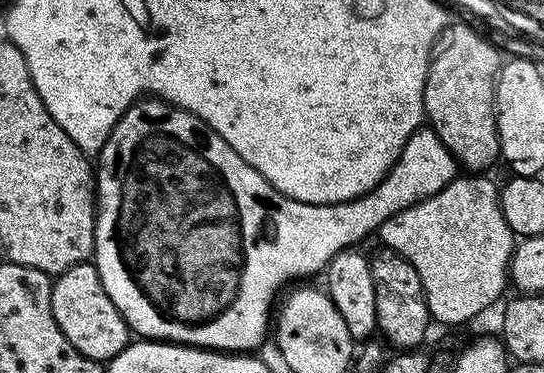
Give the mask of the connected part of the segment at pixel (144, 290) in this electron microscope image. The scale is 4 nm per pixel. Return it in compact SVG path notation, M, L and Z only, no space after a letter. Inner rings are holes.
M144 97L138 103L131 104L131 108L119 118L97 156L97 214L93 262L99 271L101 285L105 285L105 293L109 293L109 301L117 305L128 328L134 334L135 331L139 334L136 336L147 341L181 343L185 347L201 347L208 351L251 353L256 350L254 347L262 345L266 335L268 338L273 308L284 288L296 281L306 280L303 279L306 275L315 275L318 271L319 274L326 272L327 266L331 264L338 251L346 251L359 245L359 242L370 231L371 234L378 232L379 226L389 221L389 217L441 193L441 189L445 189L445 185L449 185L456 177L457 164L453 153L444 145L441 137L437 137L437 133L430 125L424 125L411 134L405 149L401 149L401 157L397 157L397 161L391 166L387 176L368 195L363 195L360 199L350 199L344 203L330 203L329 205L313 205L305 201L297 201L285 197L276 187L269 185L269 181L265 181L265 177L261 177L261 173L257 173L257 169L253 169L249 161L243 160L233 150L233 145L225 141L225 137L209 129L209 125L205 125L201 117L197 117L191 111L181 111L177 107L172 107L171 104L161 99Z

